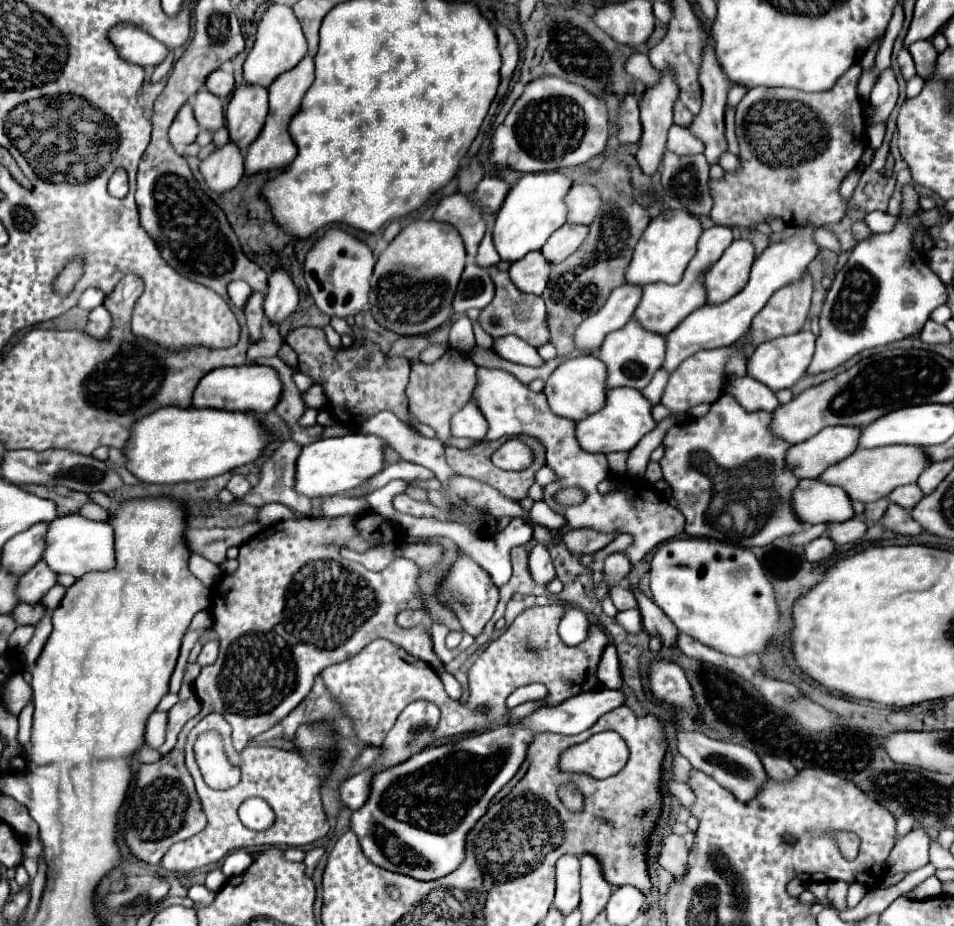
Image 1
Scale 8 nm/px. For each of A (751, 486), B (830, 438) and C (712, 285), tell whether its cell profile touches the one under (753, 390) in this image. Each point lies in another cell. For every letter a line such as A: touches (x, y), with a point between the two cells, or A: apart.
A: touches (743, 407)
B: apart
C: apart

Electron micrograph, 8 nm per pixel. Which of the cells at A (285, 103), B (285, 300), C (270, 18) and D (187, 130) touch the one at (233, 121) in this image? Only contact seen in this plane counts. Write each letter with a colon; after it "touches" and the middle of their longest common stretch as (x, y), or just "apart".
A: touches (264, 121)
B: apart
C: touches (255, 85)
D: apart

